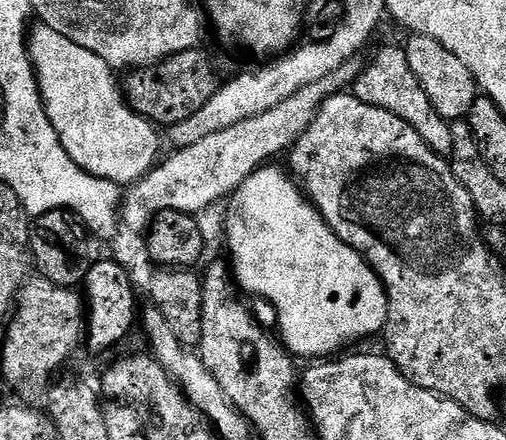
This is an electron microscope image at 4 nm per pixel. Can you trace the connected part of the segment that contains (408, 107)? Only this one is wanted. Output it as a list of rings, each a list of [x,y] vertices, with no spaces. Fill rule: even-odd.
[[[402,45],[383,46],[371,58],[368,66],[364,65],[353,83],[353,93],[365,104],[373,104],[377,108],[385,108],[385,112],[393,112],[393,116],[401,116],[433,152],[443,158],[450,159],[453,152],[453,132],[451,123],[437,116],[437,108],[429,104],[429,96],[425,96],[425,88],[421,88],[421,80],[413,76],[413,68],[409,68],[409,56]]]

